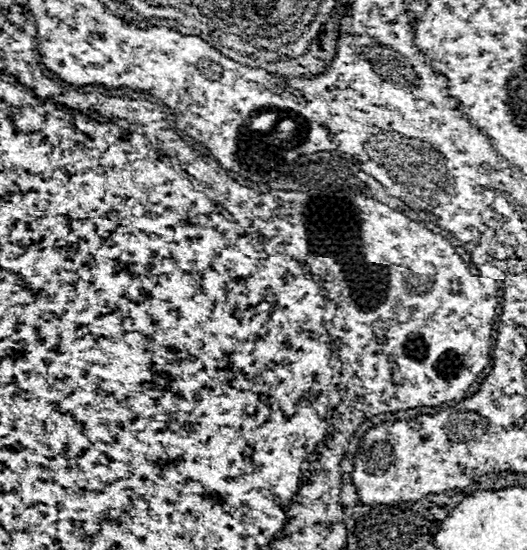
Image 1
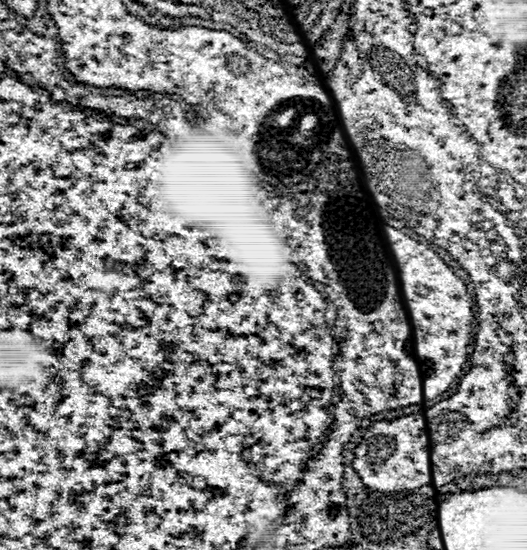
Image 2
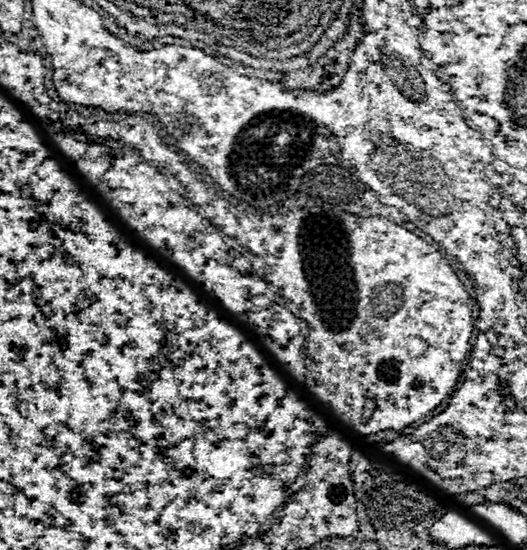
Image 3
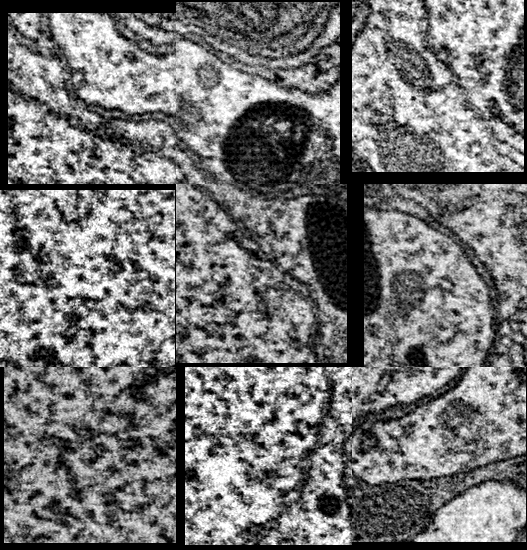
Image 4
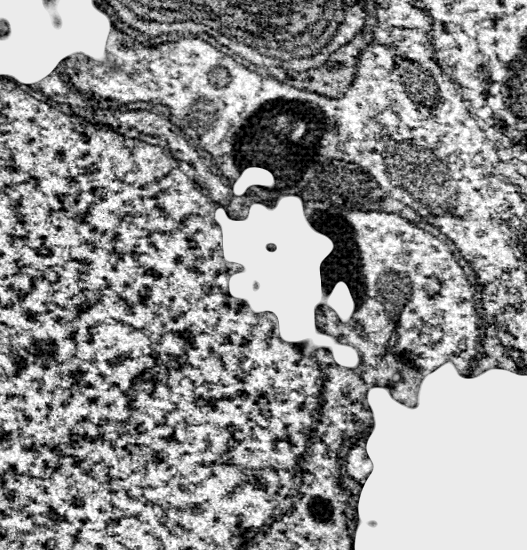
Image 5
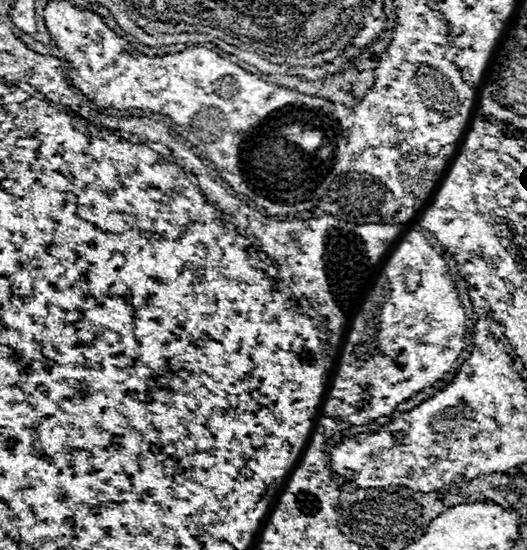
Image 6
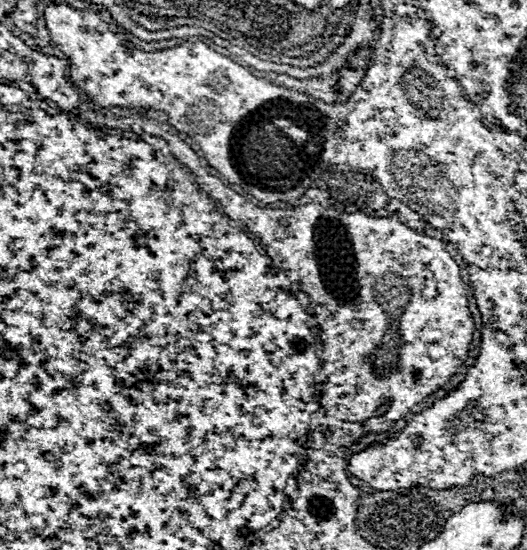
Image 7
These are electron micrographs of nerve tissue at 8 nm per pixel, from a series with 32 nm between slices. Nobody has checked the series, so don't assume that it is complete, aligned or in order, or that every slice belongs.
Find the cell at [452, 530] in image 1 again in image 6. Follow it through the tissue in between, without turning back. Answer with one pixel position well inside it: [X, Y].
[466, 540]

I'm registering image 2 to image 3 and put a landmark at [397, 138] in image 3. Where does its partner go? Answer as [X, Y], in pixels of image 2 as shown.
[386, 137]

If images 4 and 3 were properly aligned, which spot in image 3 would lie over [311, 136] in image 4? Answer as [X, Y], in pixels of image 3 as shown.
[316, 142]

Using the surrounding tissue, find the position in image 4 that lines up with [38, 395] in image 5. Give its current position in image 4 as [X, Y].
[42, 388]

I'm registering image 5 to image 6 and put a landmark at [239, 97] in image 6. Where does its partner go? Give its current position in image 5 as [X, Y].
[231, 89]

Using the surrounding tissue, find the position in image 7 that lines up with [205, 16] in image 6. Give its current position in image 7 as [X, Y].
[200, 8]

